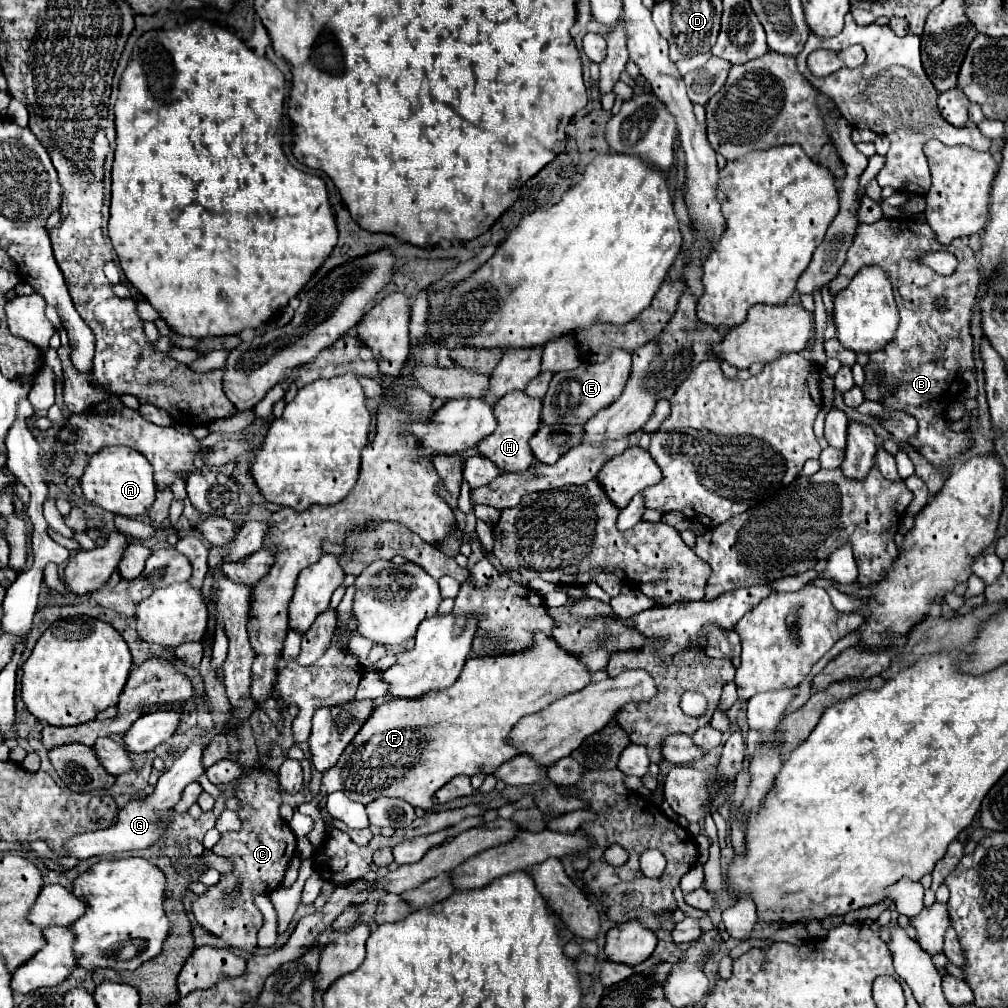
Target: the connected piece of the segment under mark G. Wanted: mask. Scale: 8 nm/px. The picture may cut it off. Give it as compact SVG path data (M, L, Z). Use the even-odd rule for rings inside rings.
M208 722L208 724L198 724L198 732L194 734L190 746L184 750L182 756L178 756L172 764L172 768L164 770L158 778L158 784L156 784L156 790L154 794L150 794L146 800L138 800L138 802L130 802L126 808L120 810L118 814L118 822L112 826L112 828L106 828L106 830L98 830L98 832L84 832L84 834L74 834L70 838L64 840L62 848L66 850L68 856L74 856L78 860L88 860L92 856L112 856L116 852L126 852L126 850L144 850L148 846L152 846L166 822L170 820L170 810L172 806L180 800L182 796L182 790L190 784L190 782L200 782L202 788L209 793L215 800L222 795L222 792L218 787L208 778L206 778L206 768L202 766L202 754L204 754L204 748L206 748L206 742L204 742L204 734L212 732L214 730L214 724Z

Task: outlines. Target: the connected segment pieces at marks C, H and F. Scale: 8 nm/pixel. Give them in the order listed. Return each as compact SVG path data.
M254 768L244 776L236 788L236 798L240 798L242 810L238 812L242 820L240 832L224 832L218 844L212 848L214 854L226 856L234 862L234 872L220 878L216 886L210 886L204 896L192 902L192 912L200 926L220 936L228 946L238 946L244 950L256 948L256 934L264 922L260 910L252 904L252 894L272 892L284 880L286 866L296 852L296 836L290 826L280 818L278 806L282 804L276 778L268 770Z
M510 392L502 396L494 404L498 428L478 444L480 454L490 458L502 472L526 472L534 462L534 454L530 450L530 438L536 434L540 426L540 412L542 412L542 400L532 398L526 392Z
M544 632L534 634L532 646L512 654L500 656L470 656L464 664L460 678L446 690L430 692L420 698L394 698L378 706L362 730L354 736L350 746L342 752L336 766L324 772L322 776L322 794L342 790L350 800L368 804L378 796L394 796L410 802L412 806L430 810L432 796L442 788L450 778L464 774L492 774L498 766L520 756L520 752L508 742L512 728L522 716L534 714L548 706L550 702L562 698L568 692L580 690L592 682L592 672L586 668L578 654L566 652L556 638L546 636Z

